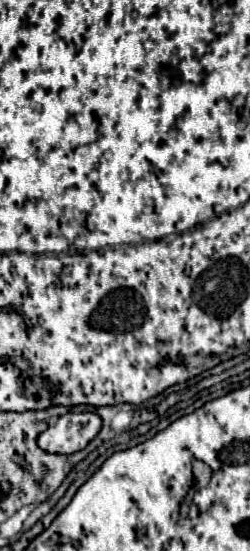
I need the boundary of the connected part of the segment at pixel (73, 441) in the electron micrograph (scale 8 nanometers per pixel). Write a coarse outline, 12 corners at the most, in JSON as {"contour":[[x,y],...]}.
{"contour":[[68,412],[38,436],[48,454],[74,454],[100,432],[94,412]]}

